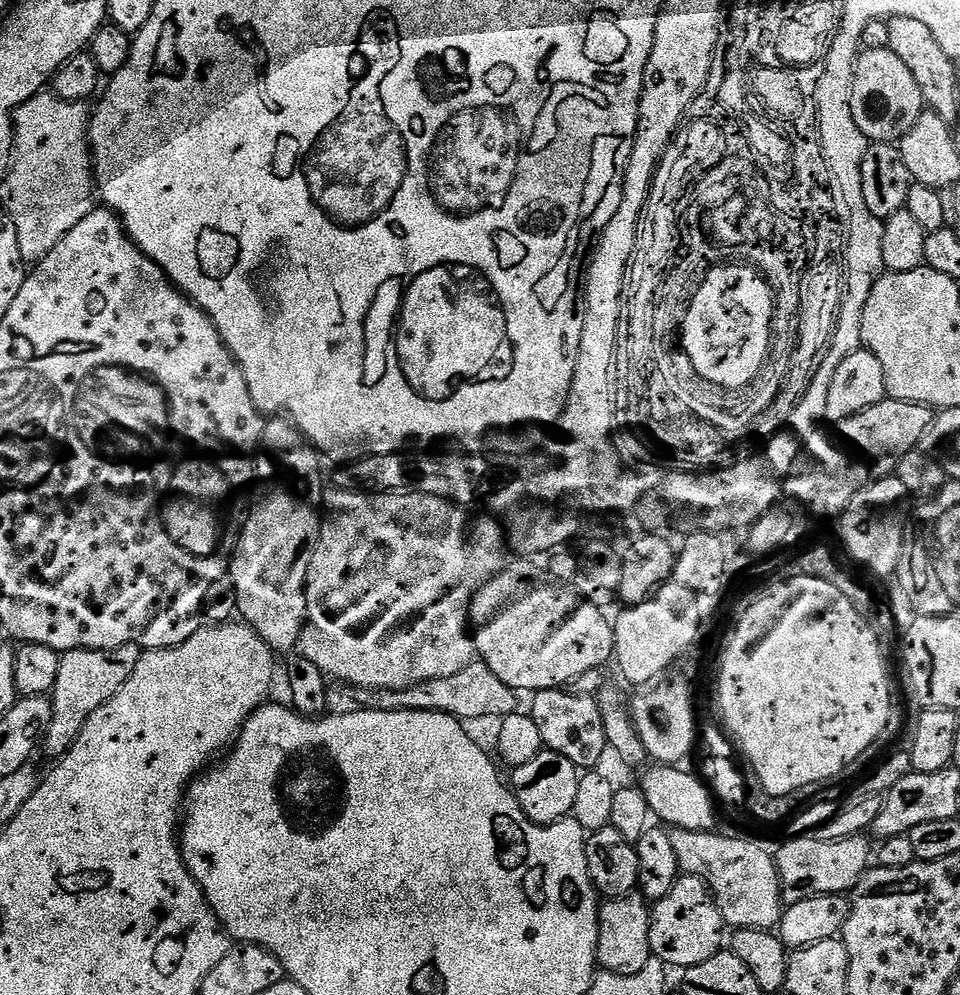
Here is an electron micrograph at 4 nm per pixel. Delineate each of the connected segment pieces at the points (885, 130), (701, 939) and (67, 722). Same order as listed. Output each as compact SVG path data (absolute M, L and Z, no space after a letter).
M889 47L867 48L861 51L856 59L854 70L854 86L850 98L850 110L854 114L854 122L858 122L858 130L873 144L896 144L918 122L918 118L926 110L922 90L918 90L918 82L914 82L914 74L910 74L910 66L898 58Z
M681 875L670 894L655 901L650 922L650 946L653 957L665 966L672 967L673 964L677 970L698 966L698 962L706 962L706 958L714 958L714 954L721 951L723 940L725 943L726 925L716 899L707 884L697 876Z
M132 645L114 652L65 652L61 655L58 682L54 682L50 693L52 721L42 741L43 747L48 747L50 755L56 756L55 758L67 756L90 714L104 707L115 698L118 690L122 690L141 655L141 649Z

